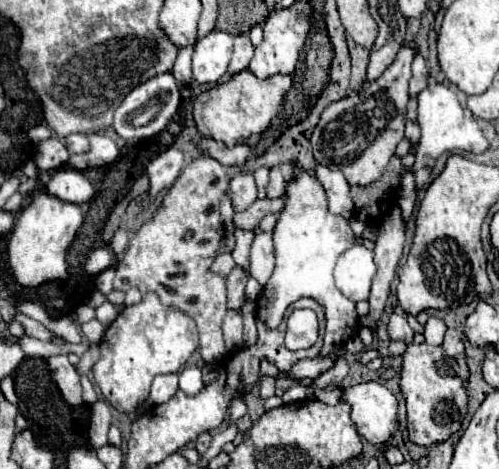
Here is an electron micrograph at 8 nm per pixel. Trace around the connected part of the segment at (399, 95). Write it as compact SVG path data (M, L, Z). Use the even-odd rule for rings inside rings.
M404 45L398 59L374 83L364 83L362 91L358 91L354 97L340 99L338 103L326 107L312 133L312 149L318 163L342 171L350 185L366 185L382 177L382 171L394 155L396 145L404 137L408 81L412 77L410 65L416 55L418 47Z

